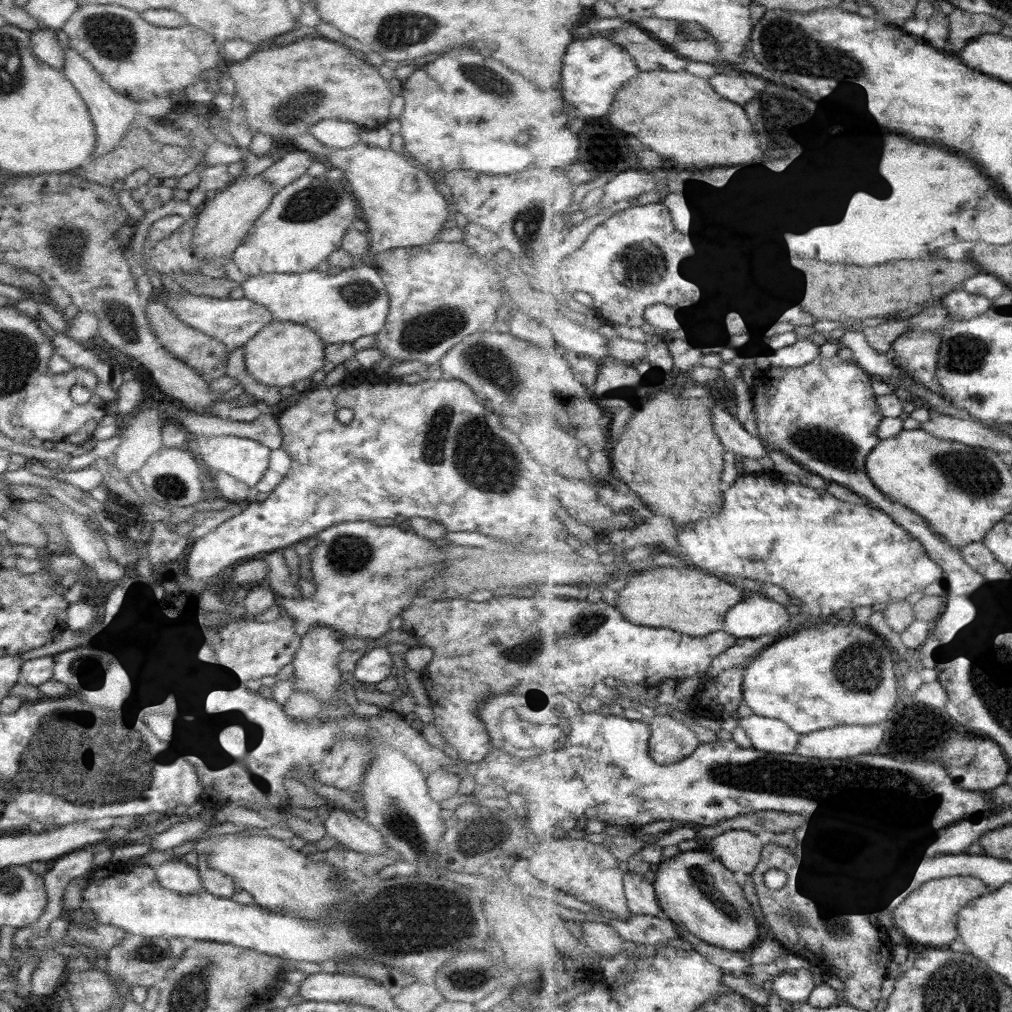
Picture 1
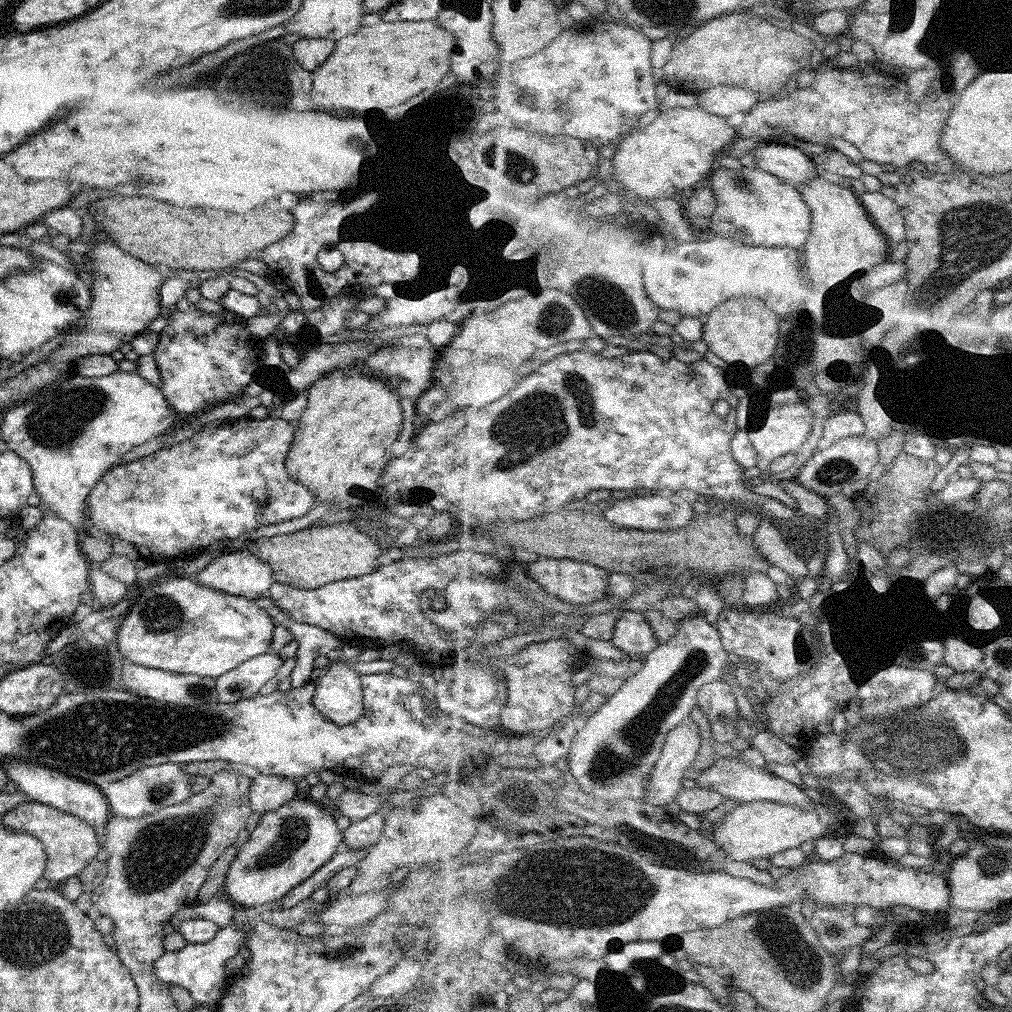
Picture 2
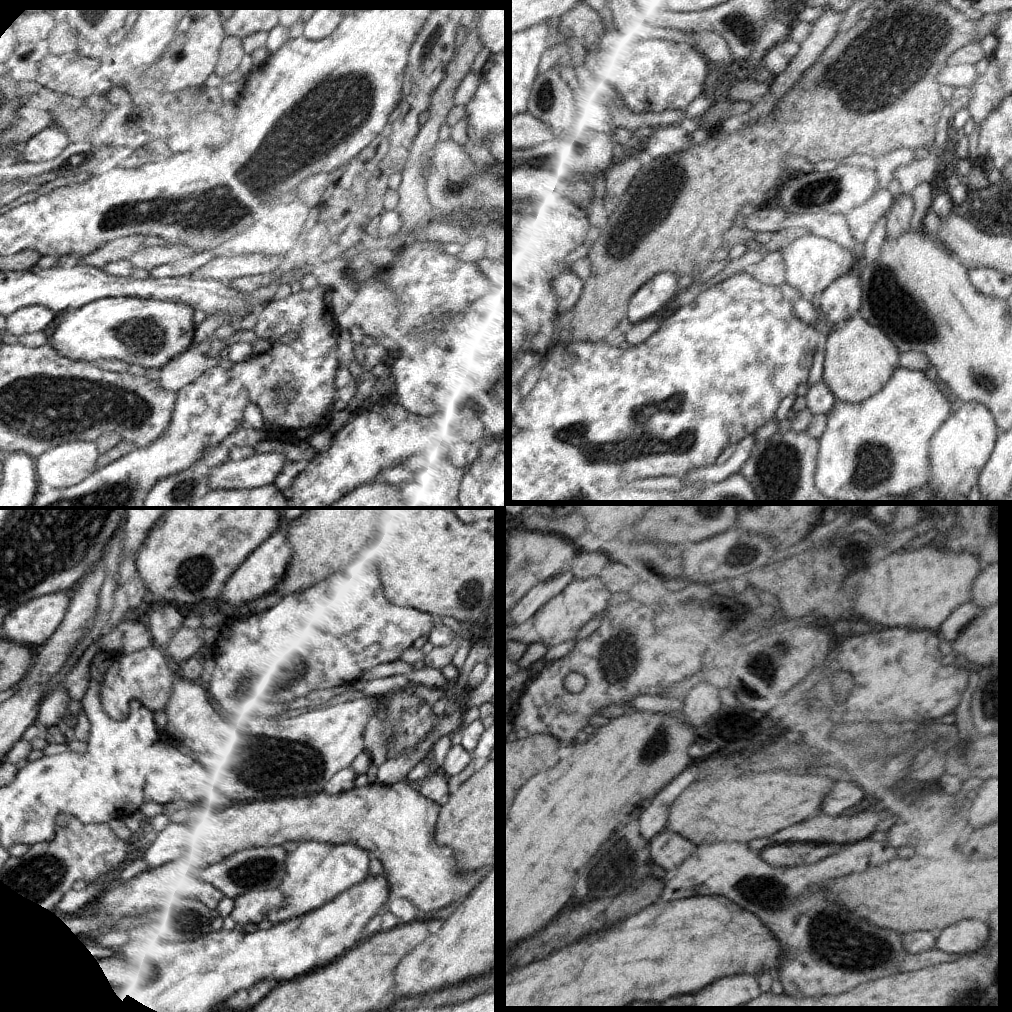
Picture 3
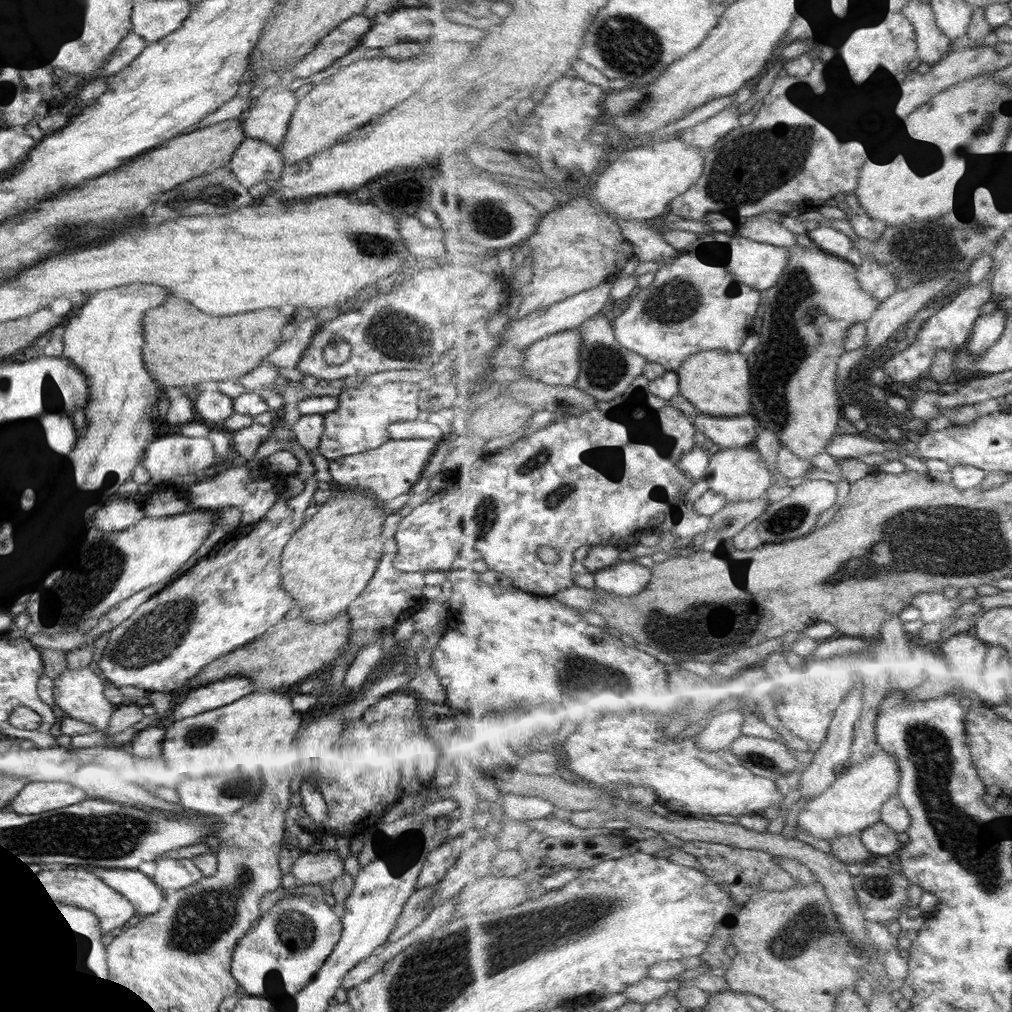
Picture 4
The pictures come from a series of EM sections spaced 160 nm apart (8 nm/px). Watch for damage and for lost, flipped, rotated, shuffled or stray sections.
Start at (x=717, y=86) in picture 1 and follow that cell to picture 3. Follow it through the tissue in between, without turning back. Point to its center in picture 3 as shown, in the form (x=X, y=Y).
(x=667, y=850)

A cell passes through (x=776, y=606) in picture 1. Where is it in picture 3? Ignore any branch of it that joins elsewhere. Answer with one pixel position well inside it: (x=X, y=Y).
(x=263, y=568)

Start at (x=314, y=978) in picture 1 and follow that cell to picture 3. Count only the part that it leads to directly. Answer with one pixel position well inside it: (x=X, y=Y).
(x=325, y=19)

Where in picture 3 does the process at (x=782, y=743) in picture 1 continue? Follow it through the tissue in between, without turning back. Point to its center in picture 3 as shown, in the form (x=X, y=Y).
(x=260, y=469)

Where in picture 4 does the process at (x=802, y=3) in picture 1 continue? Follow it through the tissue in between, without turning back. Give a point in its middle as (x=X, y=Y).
(x=153, y=20)

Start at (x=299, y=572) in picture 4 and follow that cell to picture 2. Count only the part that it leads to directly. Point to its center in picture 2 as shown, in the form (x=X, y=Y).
(x=343, y=438)

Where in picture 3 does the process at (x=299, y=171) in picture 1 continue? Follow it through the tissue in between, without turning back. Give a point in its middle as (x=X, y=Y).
(x=996, y=479)

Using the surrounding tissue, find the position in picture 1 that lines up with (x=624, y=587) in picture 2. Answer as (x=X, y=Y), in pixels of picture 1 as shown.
(x=387, y=619)

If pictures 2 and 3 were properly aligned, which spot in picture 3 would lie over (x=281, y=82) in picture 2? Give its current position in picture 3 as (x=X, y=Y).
(x=633, y=856)

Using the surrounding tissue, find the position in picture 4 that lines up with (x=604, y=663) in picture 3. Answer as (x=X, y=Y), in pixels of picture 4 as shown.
(x=373, y=337)

